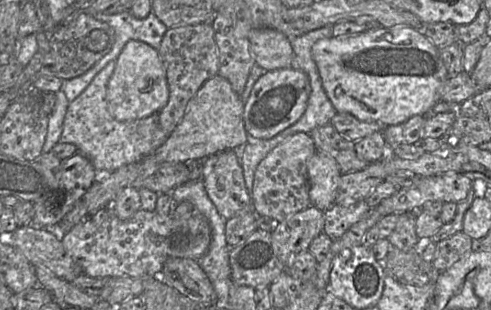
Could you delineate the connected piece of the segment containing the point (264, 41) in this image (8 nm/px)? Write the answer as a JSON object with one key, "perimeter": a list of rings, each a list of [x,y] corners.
{"perimeter":[[[273,28],[252,29],[249,43],[255,64],[265,71],[292,68],[293,50],[289,39],[280,31]]]}

